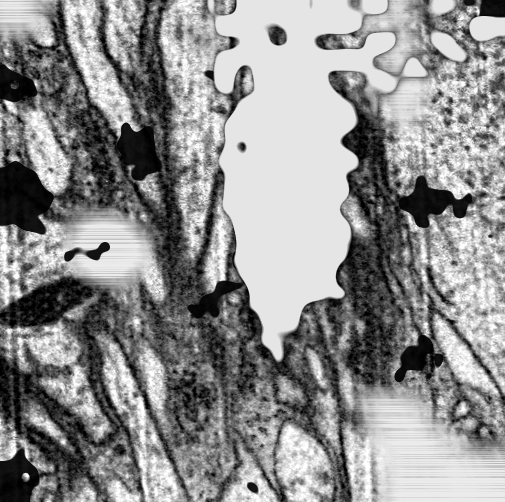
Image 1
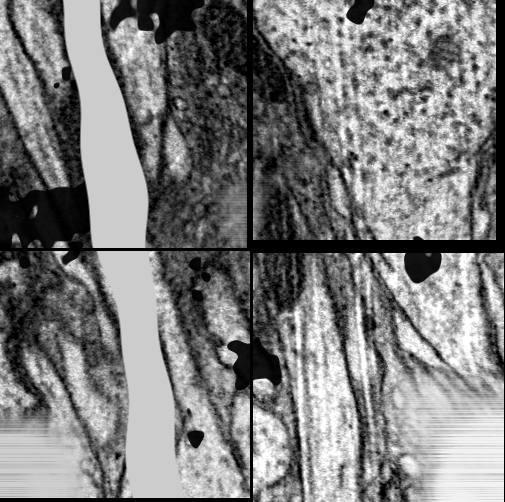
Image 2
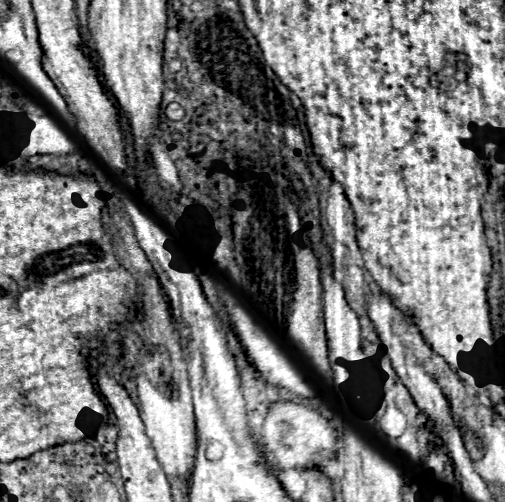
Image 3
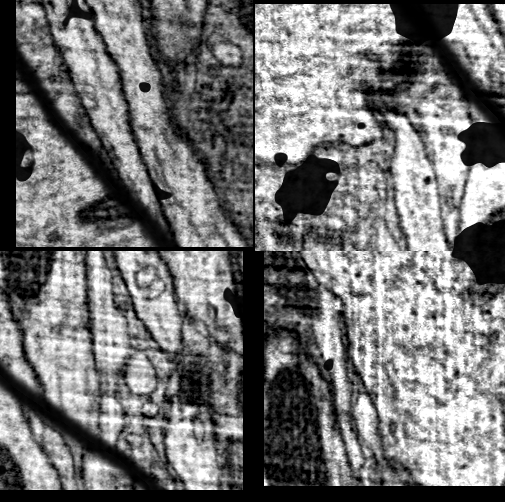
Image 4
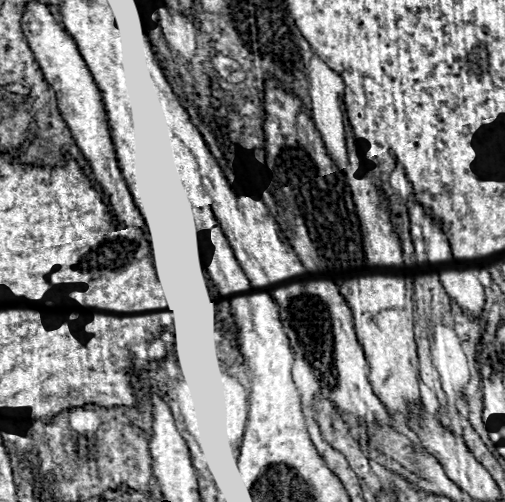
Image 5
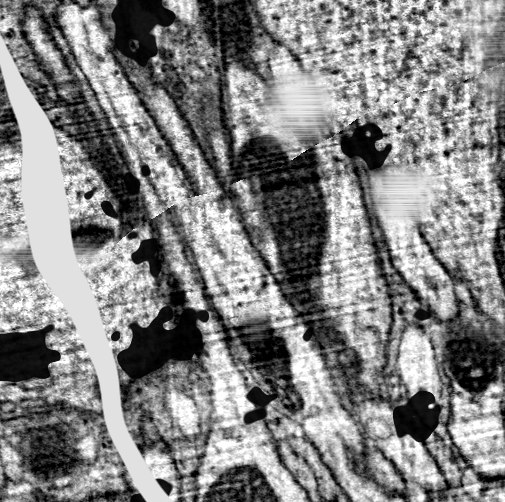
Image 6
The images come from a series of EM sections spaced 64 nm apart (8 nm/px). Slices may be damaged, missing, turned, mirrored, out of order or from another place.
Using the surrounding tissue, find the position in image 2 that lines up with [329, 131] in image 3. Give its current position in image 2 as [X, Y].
[318, 106]

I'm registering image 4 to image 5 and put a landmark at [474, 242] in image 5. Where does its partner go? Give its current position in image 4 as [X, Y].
[437, 469]

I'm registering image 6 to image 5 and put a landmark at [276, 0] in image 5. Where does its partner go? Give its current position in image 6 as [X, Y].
[244, 3]

